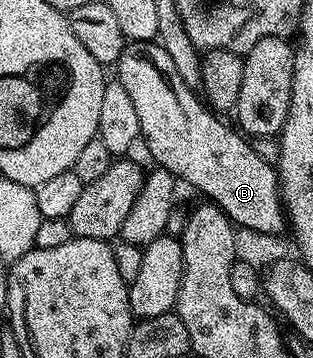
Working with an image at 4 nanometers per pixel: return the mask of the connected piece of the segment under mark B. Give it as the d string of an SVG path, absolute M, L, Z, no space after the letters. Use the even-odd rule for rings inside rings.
M159 42L129 43L120 55L120 63L115 65L114 72L134 102L143 143L148 143L148 152L156 159L155 163L159 167L166 169L177 181L184 183L185 180L190 187L197 188L204 195L201 197L218 205L237 229L262 236L280 236L283 233L284 226L286 228L286 204L282 199L277 169L273 165L271 168L231 123L223 124L219 120L221 117L209 111L197 93L186 88L173 59Z

